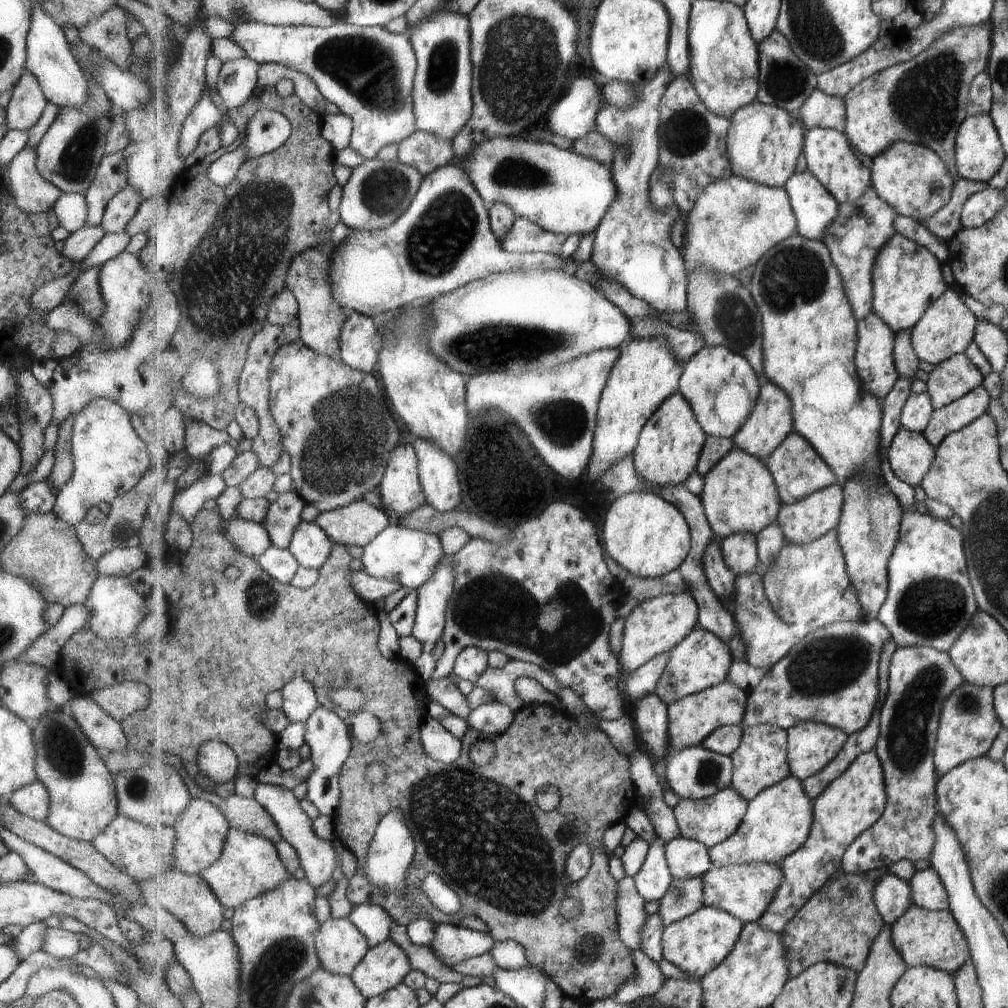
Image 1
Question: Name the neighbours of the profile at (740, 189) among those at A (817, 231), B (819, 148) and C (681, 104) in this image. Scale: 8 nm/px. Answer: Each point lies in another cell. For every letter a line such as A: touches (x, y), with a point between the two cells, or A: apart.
A: touches (793, 208)
B: apart
C: touches (705, 190)

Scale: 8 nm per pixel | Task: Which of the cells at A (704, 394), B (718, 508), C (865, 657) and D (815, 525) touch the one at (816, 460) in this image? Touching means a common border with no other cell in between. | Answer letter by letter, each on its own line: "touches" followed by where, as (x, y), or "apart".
A: apart
B: touches (775, 481)
C: apart
D: touches (810, 494)

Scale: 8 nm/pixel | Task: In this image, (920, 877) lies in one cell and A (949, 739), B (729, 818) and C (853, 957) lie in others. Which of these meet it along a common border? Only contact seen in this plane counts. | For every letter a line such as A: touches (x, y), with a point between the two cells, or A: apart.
A: apart
B: apart
C: apart

